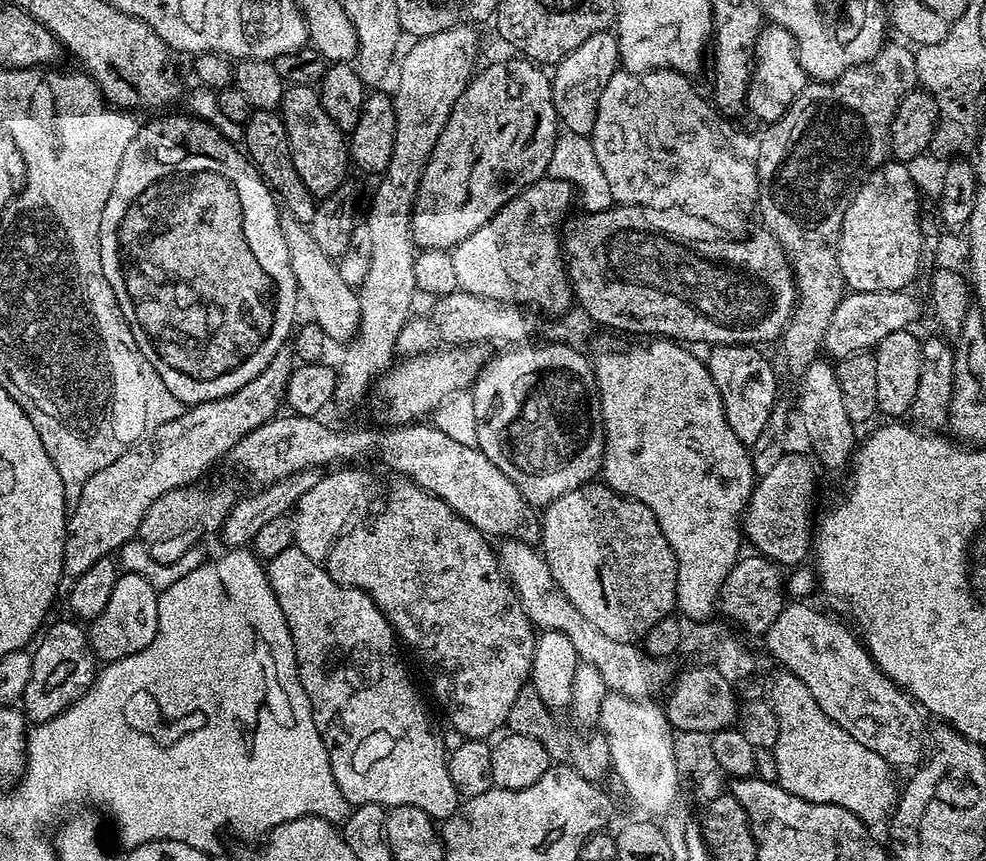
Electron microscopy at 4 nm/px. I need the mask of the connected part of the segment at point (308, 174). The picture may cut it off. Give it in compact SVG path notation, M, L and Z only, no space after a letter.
M291 85L284 93L278 115L284 119L294 170L298 170L298 178L302 178L306 190L317 198L334 194L346 182L344 175L350 169L350 153L345 133L323 108L321 93L313 85Z

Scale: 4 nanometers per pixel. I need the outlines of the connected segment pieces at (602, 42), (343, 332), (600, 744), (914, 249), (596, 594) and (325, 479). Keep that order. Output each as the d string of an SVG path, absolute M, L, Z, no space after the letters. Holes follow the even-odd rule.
M615 31L595 32L582 46L578 46L560 64L555 65L552 81L552 97L557 117L565 129L574 134L591 137L594 130L594 118L598 118L598 104L606 82L621 67L620 41Z
M287 214L281 215L280 225L286 238L286 250L290 254L290 266L294 270L294 278L301 297L308 299L308 308L312 311L311 319L325 331L329 341L356 339L360 330L360 293L355 288L346 286L342 274L338 274L336 260L318 250L318 242L314 242L311 227L298 218Z
M525 686L518 694L518 698L514 698L514 706L510 706L506 728L508 732L514 734L526 734L526 738L538 738L538 742L546 746L549 761L556 762L563 757L568 767L582 774L582 778L593 782L607 781L612 772L612 759L610 746L606 742L604 733L599 730L595 731L592 734L594 736L587 740L583 736L585 735L583 731L577 730L571 723L563 724L556 716L559 715L554 714L553 709L548 708L546 702L542 702L542 698L538 698L538 694L532 687ZM560 752L565 757L560 756Z
M885 162L868 173L859 190L854 194L846 214L842 218L838 262L845 285L853 292L898 291L907 289L912 279L920 272L922 241L920 238L920 196L916 193L916 180L907 163Z
M589 482L583 484L578 490L570 490L570 494L562 494L562 498L550 502L543 509L540 538L542 555L546 566L550 566L550 574L554 582L558 582L562 594L566 594L570 602L574 602L582 618L586 618L586 622L590 622L593 626L598 626L598 630L602 630L606 638L618 638L618 642L627 644L639 641L650 630L650 626L654 626L654 622L673 615L676 608L676 555L670 542L666 542L666 534L662 534L662 526L658 526L658 518L654 518L654 510L650 510L650 506L631 500L629 496L621 496L619 492L603 482Z
M344 466L341 472L321 475L320 481L310 486L310 490L306 490L306 494L302 494L302 498L297 501L294 509L296 521L293 519L290 527L295 547L300 548L306 558L317 562L327 561L336 540L349 527L348 519L367 498L372 488L372 476L356 467L360 466Z

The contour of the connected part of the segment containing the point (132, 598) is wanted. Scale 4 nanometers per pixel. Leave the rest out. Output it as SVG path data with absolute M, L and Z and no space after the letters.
M121 571L110 593L110 602L106 602L106 610L90 624L90 643L97 661L121 660L130 654L138 654L138 650L146 650L146 646L154 642L158 630L159 601L158 589L142 574Z

